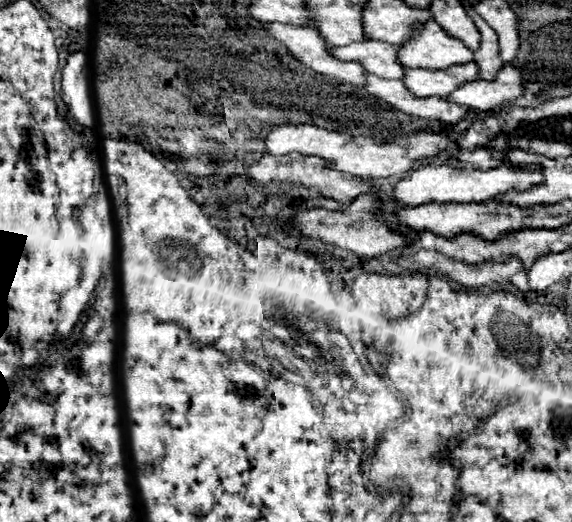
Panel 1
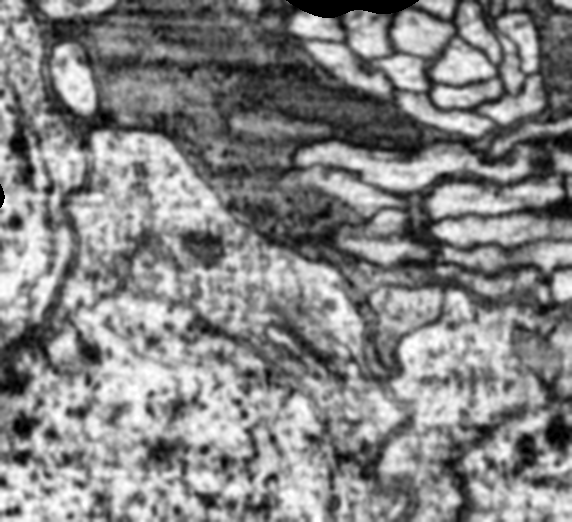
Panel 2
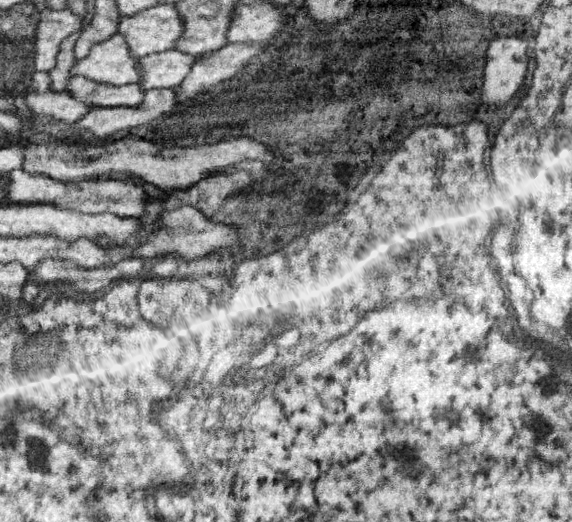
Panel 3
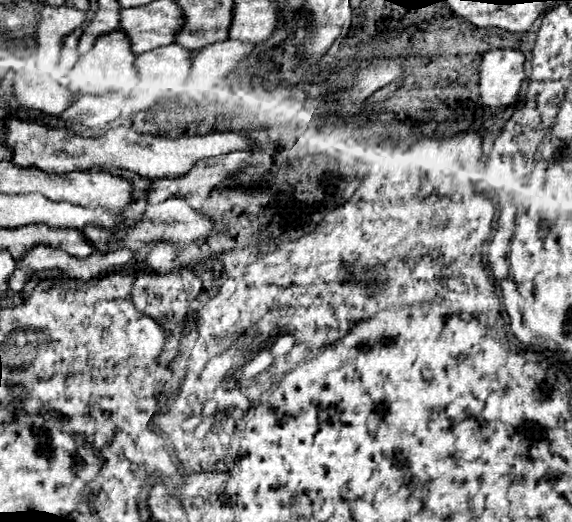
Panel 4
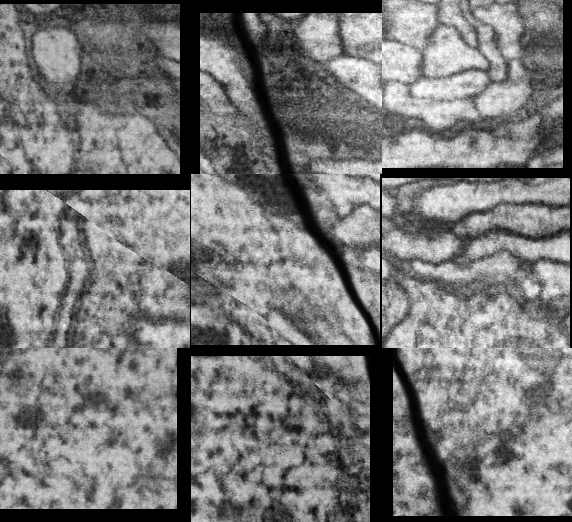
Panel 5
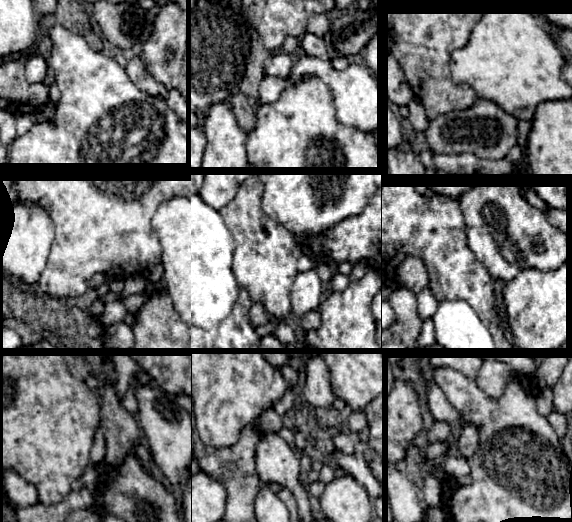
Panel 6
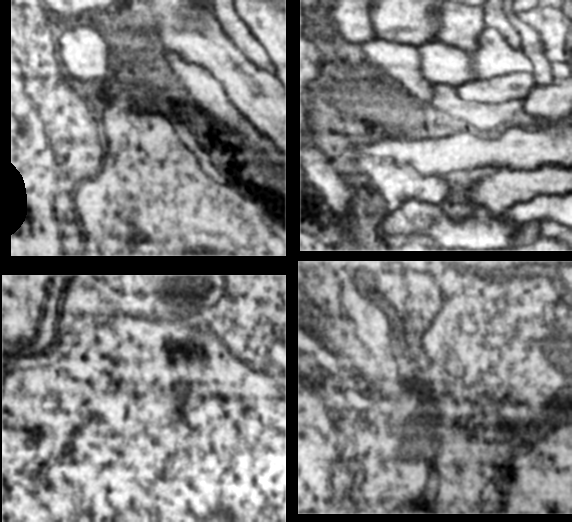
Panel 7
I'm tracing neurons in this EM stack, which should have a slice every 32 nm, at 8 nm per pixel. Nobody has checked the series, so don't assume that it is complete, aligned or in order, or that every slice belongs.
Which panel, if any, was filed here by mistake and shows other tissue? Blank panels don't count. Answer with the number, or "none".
6

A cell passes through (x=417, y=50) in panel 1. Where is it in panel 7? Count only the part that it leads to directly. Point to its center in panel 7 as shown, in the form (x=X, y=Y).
(x=495, y=58)

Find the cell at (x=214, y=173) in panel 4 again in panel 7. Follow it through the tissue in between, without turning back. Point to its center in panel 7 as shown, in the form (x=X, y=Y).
(x=396, y=185)

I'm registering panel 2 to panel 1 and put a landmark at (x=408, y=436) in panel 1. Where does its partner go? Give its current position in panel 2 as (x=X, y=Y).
(x=409, y=445)

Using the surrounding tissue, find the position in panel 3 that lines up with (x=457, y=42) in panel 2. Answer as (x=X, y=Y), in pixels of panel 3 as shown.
(x=120, y=39)

